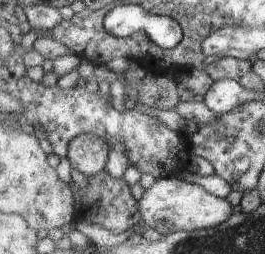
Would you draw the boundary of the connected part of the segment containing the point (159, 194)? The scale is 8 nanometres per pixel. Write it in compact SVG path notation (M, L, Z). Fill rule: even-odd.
M176 176L162 178L144 191L139 201L139 212L145 225L167 236L174 232L194 232L214 229L230 219L234 206L228 199L215 196L200 185Z

